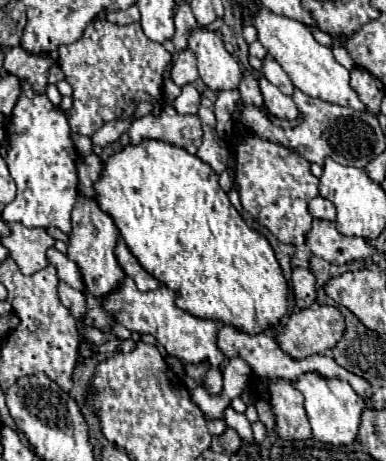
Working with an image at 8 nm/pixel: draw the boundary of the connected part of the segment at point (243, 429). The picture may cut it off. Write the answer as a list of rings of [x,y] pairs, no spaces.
[[[227,406],[227,408],[223,410],[223,420],[225,420],[225,424],[227,424],[229,428],[235,428],[243,440],[253,440],[251,424],[249,424],[249,420],[245,418],[245,414],[239,414],[239,412],[235,412],[231,406]]]

